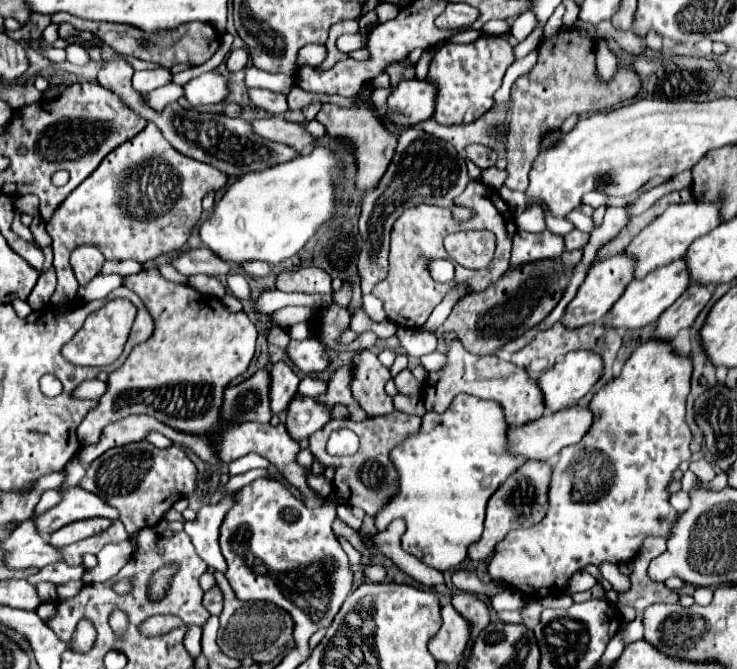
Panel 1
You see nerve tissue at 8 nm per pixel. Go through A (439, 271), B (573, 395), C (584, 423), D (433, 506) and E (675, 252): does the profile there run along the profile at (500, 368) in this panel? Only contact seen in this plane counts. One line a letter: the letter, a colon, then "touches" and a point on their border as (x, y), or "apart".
A: apart
B: touches (541, 394)
C: touches (529, 421)
D: touches (479, 398)
E: apart

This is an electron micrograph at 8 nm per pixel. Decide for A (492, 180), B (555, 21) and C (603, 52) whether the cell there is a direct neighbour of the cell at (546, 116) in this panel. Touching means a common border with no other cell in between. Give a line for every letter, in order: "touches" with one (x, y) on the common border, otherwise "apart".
A: touches (506, 176)
B: touches (554, 34)
C: touches (596, 68)

